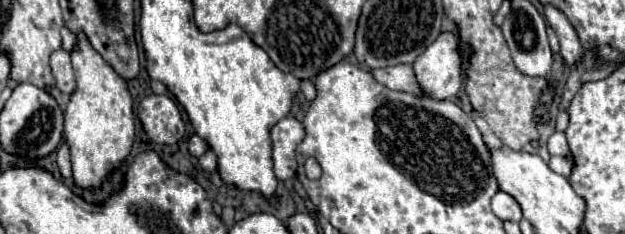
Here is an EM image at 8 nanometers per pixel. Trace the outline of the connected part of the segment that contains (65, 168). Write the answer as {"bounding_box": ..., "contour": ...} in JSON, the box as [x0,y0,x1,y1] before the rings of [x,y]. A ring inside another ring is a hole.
{"bounding_box":[57,144,71,178],"contour":[[[63,144],[57,150],[57,166],[59,166],[59,172],[61,172],[63,178],[71,178],[71,160],[69,160],[69,148],[67,148],[67,144]]]}

